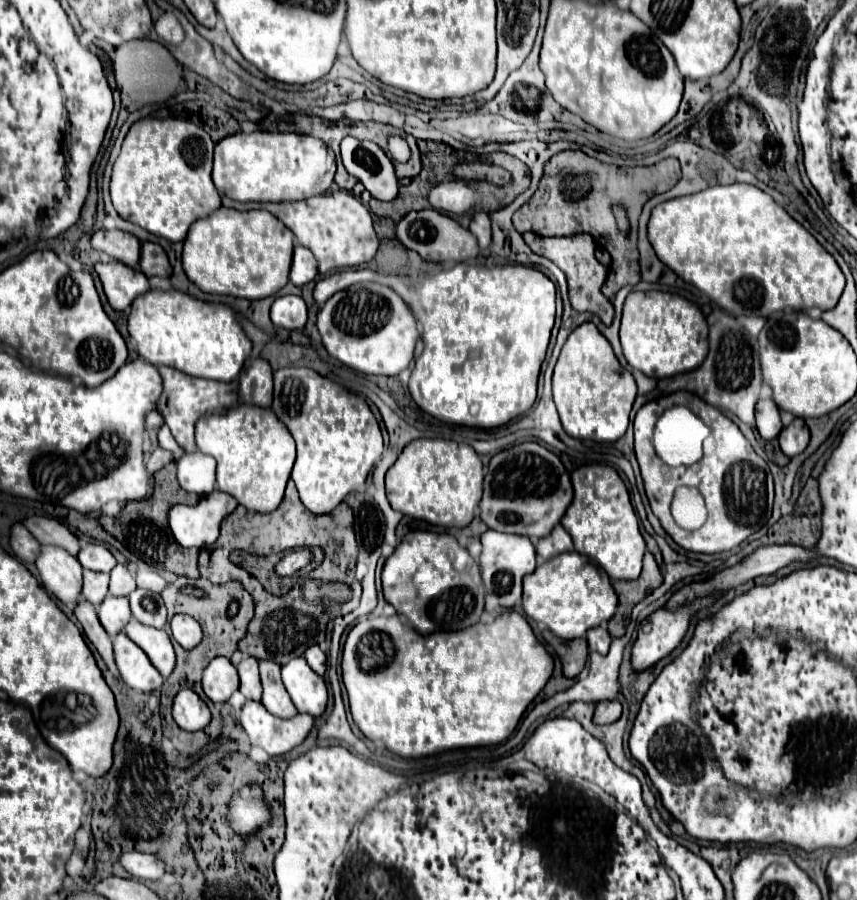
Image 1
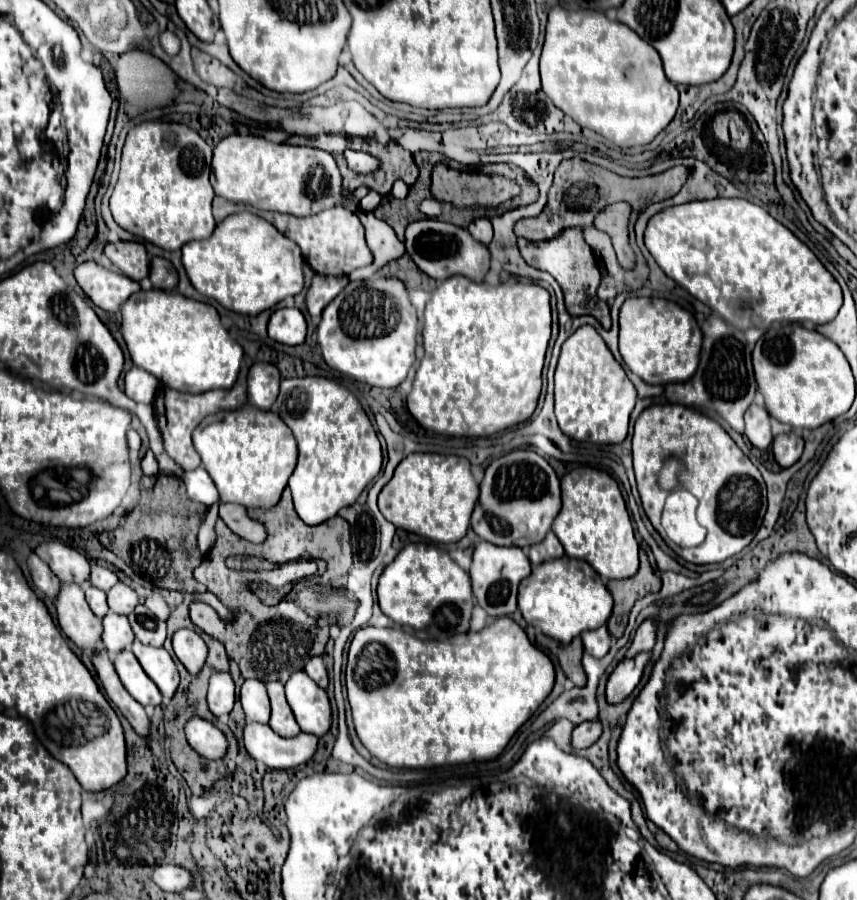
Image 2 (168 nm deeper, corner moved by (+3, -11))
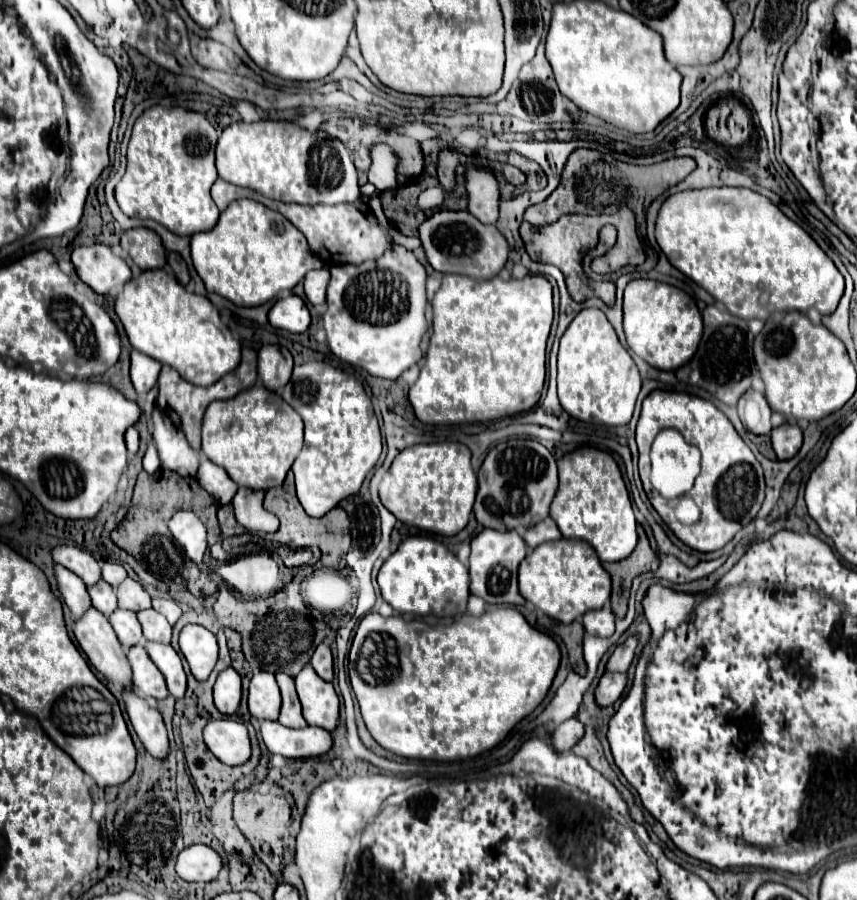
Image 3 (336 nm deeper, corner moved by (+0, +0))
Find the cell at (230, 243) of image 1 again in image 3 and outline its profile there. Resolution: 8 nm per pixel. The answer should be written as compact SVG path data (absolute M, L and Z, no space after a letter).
M253 199L233 201L213 229L195 233L191 237L191 259L207 291L243 307L263 305L279 291L293 289L307 271L323 267L321 259L309 249L305 235L289 219Z

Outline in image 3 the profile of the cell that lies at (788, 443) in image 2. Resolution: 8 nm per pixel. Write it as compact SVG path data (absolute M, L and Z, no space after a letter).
M783 423L781 427L775 427L771 431L771 443L777 459L789 459L795 457L795 453L801 449L803 443L803 431L797 425Z

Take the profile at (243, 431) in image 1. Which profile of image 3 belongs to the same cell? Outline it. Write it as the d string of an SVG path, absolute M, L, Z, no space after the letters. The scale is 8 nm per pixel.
M253 385L243 389L235 399L213 401L203 419L203 443L201 451L223 467L229 477L249 489L271 489L285 481L297 453L304 443L304 423L281 395Z

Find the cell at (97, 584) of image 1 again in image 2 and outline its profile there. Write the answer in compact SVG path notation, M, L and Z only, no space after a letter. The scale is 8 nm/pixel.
M86 584L86 586L84 586L84 592L86 592L86 600L88 600L88 604L90 604L92 612L94 612L98 618L104 618L104 616L106 616L106 612L108 612L106 592L102 592L102 590L98 590L98 588L90 586L90 584Z

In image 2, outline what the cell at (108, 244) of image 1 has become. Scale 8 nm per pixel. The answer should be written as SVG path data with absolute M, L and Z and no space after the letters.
M114 242L104 246L104 254L112 260L112 264L126 274L128 278L140 282L148 276L150 260L146 248L138 242Z

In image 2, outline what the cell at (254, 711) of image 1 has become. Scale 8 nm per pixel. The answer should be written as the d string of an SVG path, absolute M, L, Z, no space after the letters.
M248 722L244 726L244 746L248 754L274 770L296 768L308 762L316 752L318 738L300 732L292 738L278 736L268 724Z

